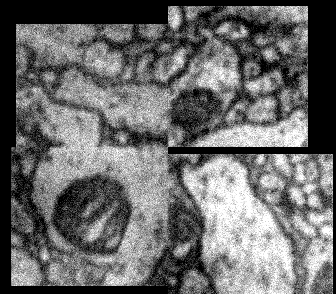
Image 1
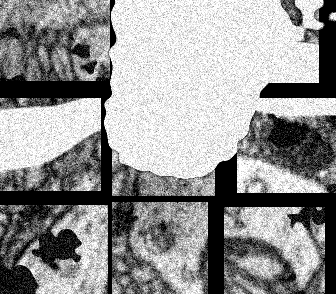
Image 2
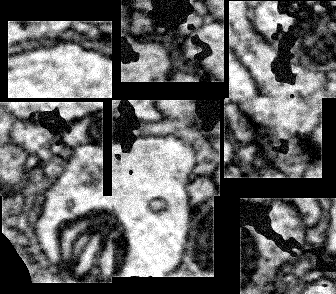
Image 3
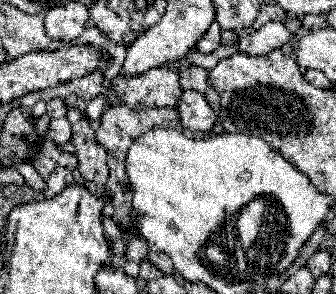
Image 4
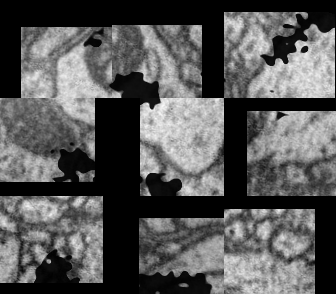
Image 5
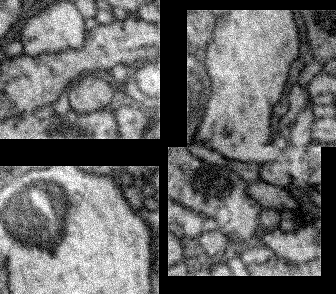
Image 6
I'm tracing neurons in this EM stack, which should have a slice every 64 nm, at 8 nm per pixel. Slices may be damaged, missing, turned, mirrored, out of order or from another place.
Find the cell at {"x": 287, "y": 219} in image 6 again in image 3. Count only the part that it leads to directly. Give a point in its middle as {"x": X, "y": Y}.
{"x": 246, "y": 154}

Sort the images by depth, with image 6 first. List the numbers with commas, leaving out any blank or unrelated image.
6, 1, 3, 2, 5, 4

